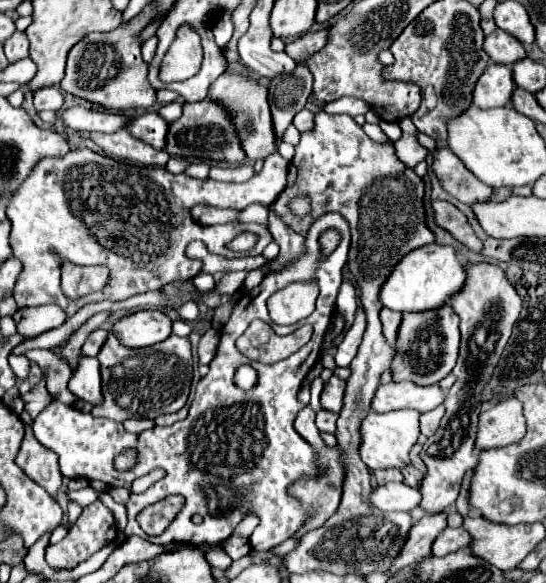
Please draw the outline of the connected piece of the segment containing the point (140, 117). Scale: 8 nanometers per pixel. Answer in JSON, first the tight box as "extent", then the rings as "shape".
{"extent":[127,112,167,150],"shape":[[[143,112],[143,114],[135,114],[131,122],[127,122],[127,132],[133,134],[135,138],[149,142],[153,148],[163,150],[165,148],[165,130],[167,130],[167,122],[155,114],[155,112]]]}

